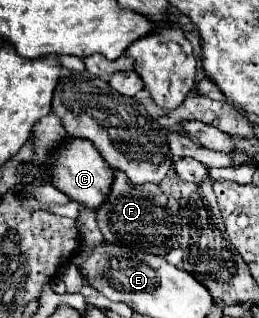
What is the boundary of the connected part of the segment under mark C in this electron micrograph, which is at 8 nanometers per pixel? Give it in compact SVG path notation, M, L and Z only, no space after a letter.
M67 140L51 160L51 184L59 188L63 194L67 194L71 200L97 210L109 196L111 184L113 184L113 168L95 152L95 146L87 140Z

